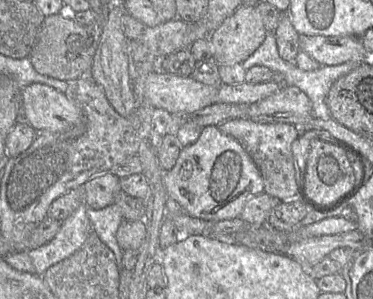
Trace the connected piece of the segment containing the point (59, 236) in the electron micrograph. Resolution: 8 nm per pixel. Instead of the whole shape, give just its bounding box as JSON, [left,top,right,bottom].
[27,203,92,276]

